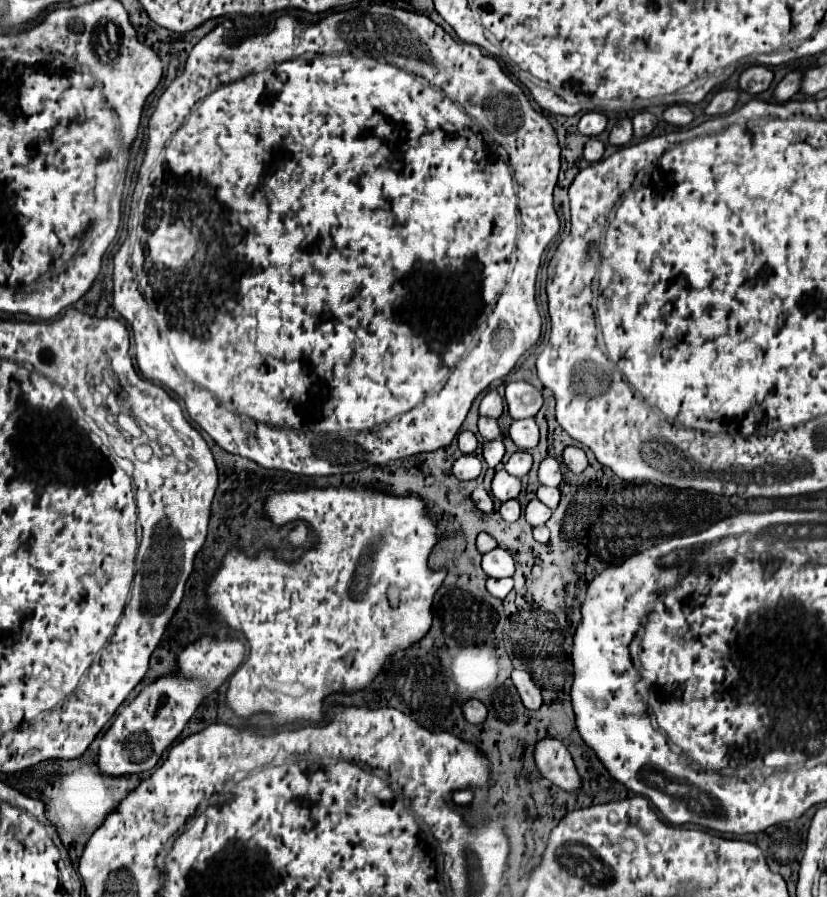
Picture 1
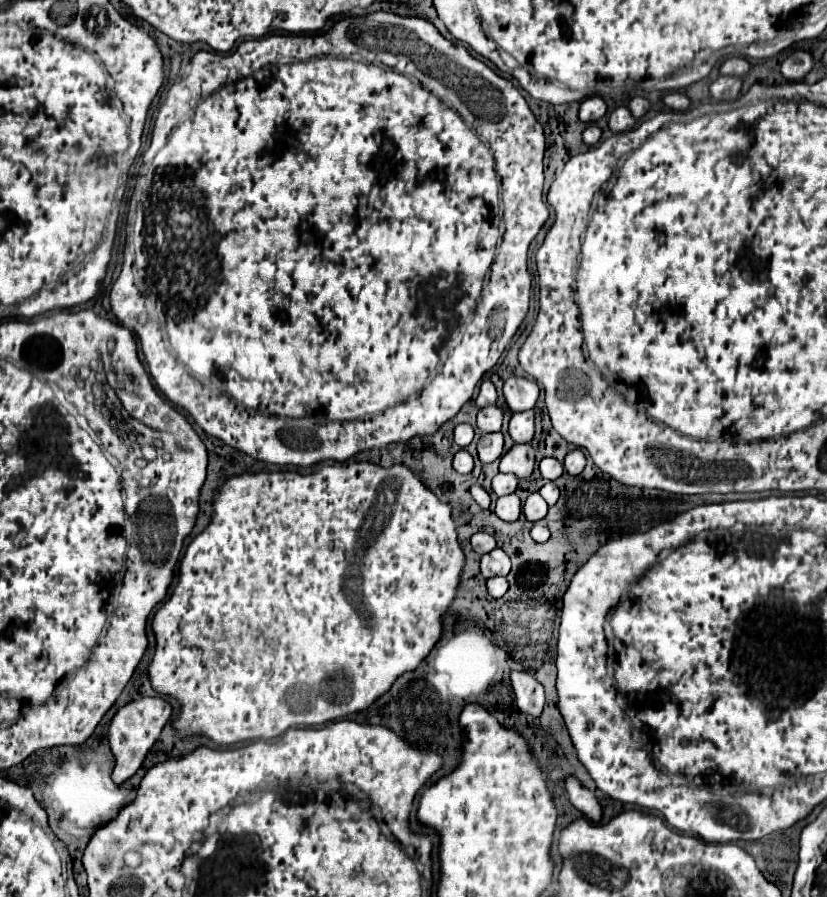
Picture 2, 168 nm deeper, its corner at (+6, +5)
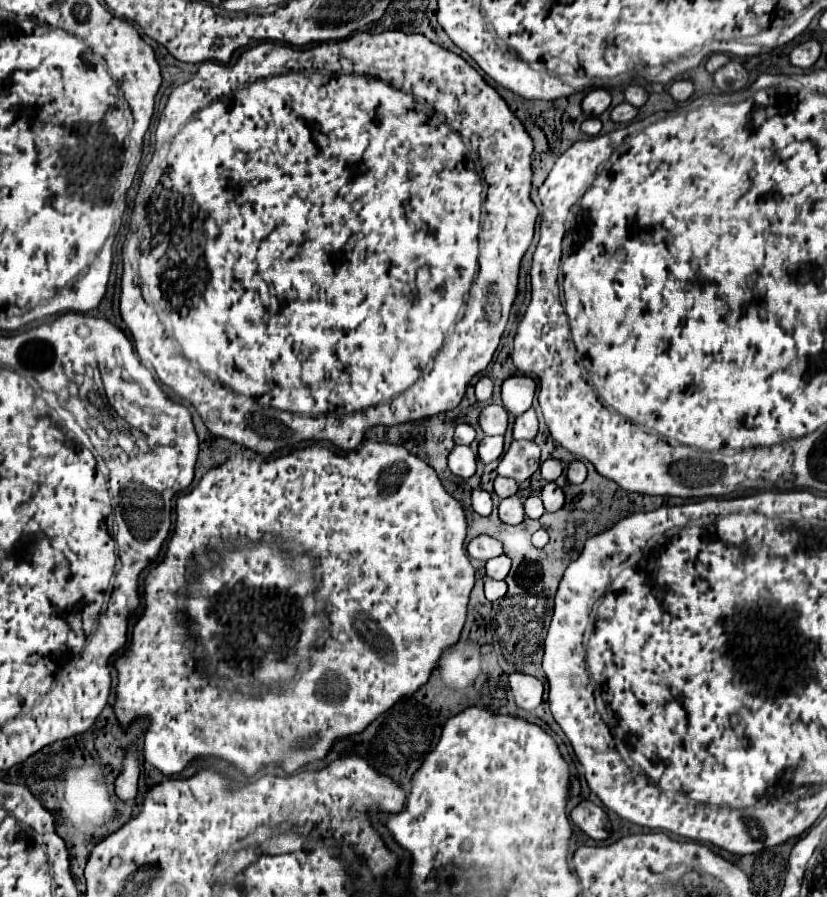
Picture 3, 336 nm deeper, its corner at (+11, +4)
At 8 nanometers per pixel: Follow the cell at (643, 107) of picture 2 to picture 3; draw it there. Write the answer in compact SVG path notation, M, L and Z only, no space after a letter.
M630 85L630 87L624 91L624 95L626 95L626 101L632 103L634 107L642 107L642 105L646 103L646 99L648 99L646 89L642 89L642 87L638 87L638 85Z

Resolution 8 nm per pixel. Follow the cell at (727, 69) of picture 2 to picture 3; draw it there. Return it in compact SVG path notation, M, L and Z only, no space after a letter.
M716 53L716 55L712 55L712 57L706 61L706 71L708 71L708 73L714 73L716 69L724 67L724 63L728 63L728 61L730 61L730 57L728 57L728 55Z

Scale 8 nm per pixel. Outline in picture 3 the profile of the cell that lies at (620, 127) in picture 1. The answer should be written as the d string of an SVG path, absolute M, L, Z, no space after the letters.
M620 103L610 111L610 119L614 123L630 123L636 117L636 113L638 113L638 109L632 107L630 103Z

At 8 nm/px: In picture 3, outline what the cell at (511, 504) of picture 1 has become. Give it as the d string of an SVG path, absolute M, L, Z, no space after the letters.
M518 497L502 499L498 505L498 517L502 523L508 523L508 525L522 523L524 521L524 507L522 507L520 499Z

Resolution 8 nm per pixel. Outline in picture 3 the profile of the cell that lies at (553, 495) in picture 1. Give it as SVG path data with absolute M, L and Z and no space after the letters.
M548 483L542 493L540 493L542 501L544 501L544 509L546 511L558 511L564 505L564 493L556 483Z

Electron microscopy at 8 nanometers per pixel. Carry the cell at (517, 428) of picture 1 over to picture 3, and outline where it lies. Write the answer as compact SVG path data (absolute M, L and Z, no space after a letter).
M528 409L514 421L514 439L534 439L536 437L536 413L534 409Z

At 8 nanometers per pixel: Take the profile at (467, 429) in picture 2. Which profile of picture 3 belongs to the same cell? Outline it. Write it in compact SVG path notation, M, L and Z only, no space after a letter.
M460 423L454 431L454 443L456 445L470 445L474 441L474 437L476 437L476 431L468 423Z

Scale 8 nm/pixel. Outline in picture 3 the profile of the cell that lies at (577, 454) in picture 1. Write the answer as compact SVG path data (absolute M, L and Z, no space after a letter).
M572 461L570 465L568 465L568 471L566 471L566 475L568 475L568 481L570 483L582 483L584 479L586 479L586 467L584 467L584 463L582 461Z

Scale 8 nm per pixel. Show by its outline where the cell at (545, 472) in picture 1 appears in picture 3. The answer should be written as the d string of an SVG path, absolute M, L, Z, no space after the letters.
M546 459L542 465L540 465L540 473L546 481L556 481L562 473L562 463L558 459Z

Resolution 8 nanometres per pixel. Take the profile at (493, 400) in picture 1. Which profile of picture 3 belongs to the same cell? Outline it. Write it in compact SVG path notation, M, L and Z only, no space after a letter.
M482 375L476 383L476 399L478 401L488 401L490 397L492 397L492 381L486 375Z

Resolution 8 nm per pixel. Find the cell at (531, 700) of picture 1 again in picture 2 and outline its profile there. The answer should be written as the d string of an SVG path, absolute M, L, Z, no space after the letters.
M511 672L511 684L515 690L515 700L519 710L523 714L531 714L533 718L539 718L545 706L543 684L527 672Z

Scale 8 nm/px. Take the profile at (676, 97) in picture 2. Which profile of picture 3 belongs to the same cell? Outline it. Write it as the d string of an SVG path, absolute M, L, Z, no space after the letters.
M674 81L672 83L672 87L670 87L670 97L674 99L674 101L686 101L690 95L692 95L692 91L694 91L694 87L692 87L692 83L690 81Z

